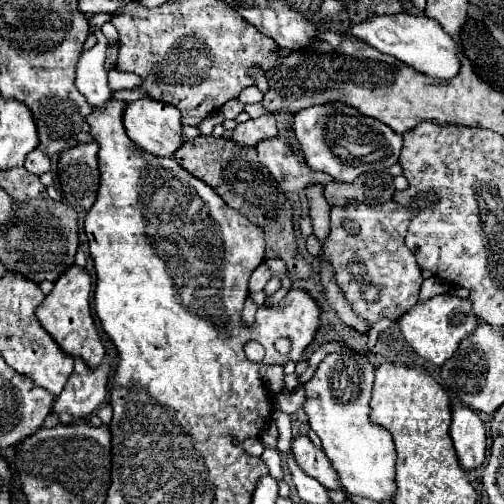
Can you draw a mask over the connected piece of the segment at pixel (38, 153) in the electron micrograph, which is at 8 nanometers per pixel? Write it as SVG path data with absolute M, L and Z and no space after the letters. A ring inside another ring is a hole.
M34 149L32 153L28 153L24 167L26 167L30 173L42 175L42 173L50 171L50 157L48 157L42 149Z

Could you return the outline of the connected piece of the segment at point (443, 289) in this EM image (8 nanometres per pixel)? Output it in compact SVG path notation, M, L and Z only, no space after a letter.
M428 277L424 281L422 289L420 289L420 299L428 301L428 299L432 299L436 295L442 295L442 293L448 293L448 291L450 291L450 283L446 283L446 281L438 279L438 277Z

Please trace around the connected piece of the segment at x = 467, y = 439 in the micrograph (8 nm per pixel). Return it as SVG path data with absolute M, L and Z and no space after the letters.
M452 405L450 435L460 465L466 471L480 467L486 455L486 433L480 415L466 405Z

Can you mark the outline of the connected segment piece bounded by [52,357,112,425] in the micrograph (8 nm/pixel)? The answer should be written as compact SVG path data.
M76 359L70 381L64 385L62 393L56 397L52 411L58 413L60 423L70 425L76 419L90 415L106 397L106 383L110 375L110 359L104 361L96 369L88 369L86 363Z

